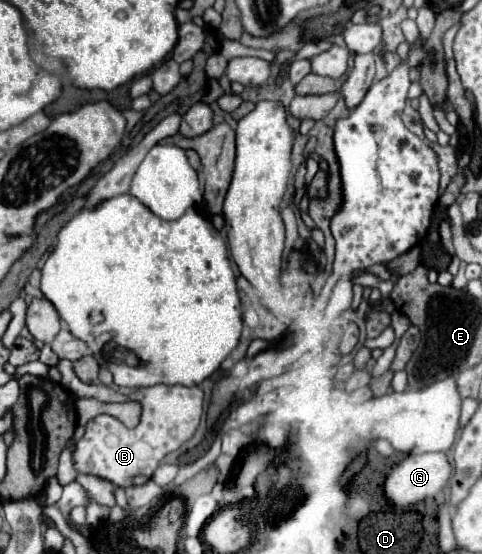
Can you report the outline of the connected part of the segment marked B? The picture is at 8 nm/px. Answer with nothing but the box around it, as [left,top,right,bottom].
[58,360,204,488]

